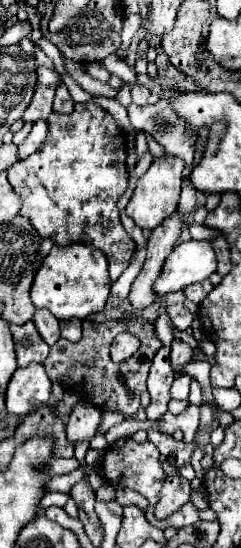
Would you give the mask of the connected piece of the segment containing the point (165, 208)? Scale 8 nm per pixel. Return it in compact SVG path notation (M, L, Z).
M167 157L167 159L155 159L147 173L139 179L137 189L133 191L133 197L125 209L125 213L141 227L153 231L159 227L167 217L173 215L179 203L179 193L181 193L181 173L183 173L183 159L179 157Z

